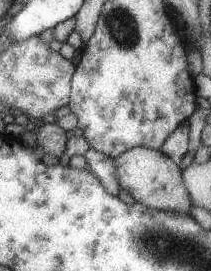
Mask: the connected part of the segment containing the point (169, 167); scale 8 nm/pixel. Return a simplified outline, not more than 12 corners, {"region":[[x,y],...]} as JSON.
{"region":[[135,147],[115,160],[119,186],[155,210],[192,206],[178,163]]}

